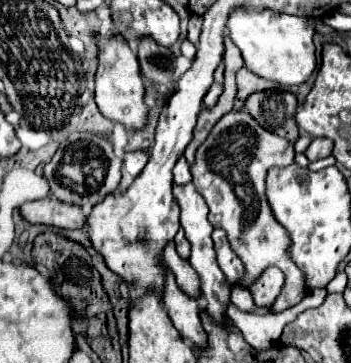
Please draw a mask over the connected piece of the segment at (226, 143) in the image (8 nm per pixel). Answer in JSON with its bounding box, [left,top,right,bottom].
[191,111,307,313]

